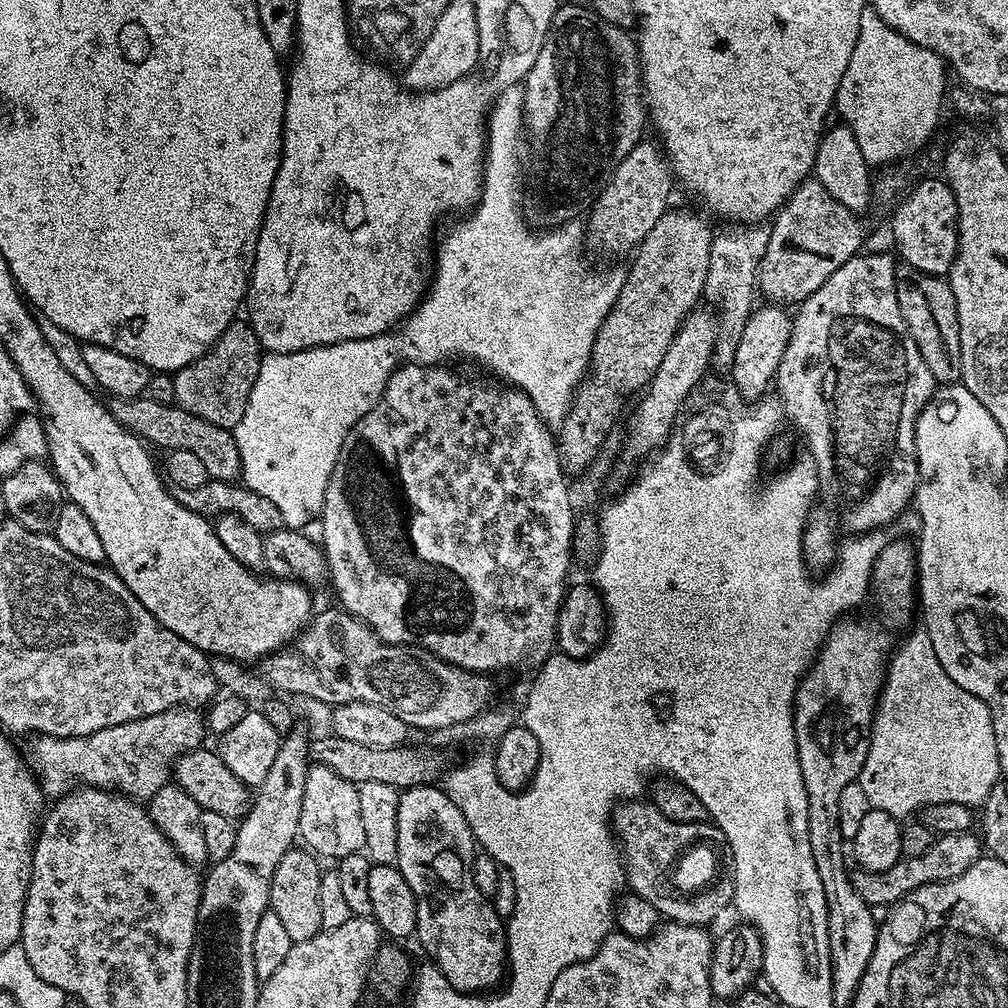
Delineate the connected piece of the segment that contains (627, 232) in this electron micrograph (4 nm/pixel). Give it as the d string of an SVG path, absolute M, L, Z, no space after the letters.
M648 138L640 143L618 162L612 171L612 177L600 195L596 197L586 216L586 236L600 248L608 252L631 253L644 239L650 230L654 230L654 222L669 211L668 199L672 196L674 177L672 167L668 165L668 157L659 143L651 144Z

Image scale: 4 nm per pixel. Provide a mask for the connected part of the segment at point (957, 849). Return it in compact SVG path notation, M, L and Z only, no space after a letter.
M975 831L946 834L933 839L930 850L926 850L926 854L918 854L918 858L903 857L885 872L853 871L851 873L852 885L854 890L858 890L858 894L862 894L864 901L870 905L888 904L887 906L895 906L903 900L906 894L918 890L922 886L941 884L966 874L966 870L970 870L970 866L974 866L974 862L981 859L981 856L982 840Z

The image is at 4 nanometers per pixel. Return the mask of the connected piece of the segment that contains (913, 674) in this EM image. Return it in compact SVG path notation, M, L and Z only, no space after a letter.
M912 632L899 644L900 641L886 665L882 695L872 715L866 762L858 781L862 790L866 790L869 805L897 818L911 817L928 804L938 802L962 802L971 809L982 806L992 787L1002 780L994 722L986 702L962 690L958 682L940 668L938 654L934 654L927 632Z

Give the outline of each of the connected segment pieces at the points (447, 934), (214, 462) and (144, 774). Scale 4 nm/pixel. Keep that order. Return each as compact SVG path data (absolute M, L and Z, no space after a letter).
M420 784L417 788L401 791L398 802L398 854L396 867L402 878L410 882L418 906L418 922L415 939L429 952L431 963L444 975L446 982L462 994L478 994L497 987L506 976L505 921L496 913L493 901L478 890L472 873L472 860L478 851L478 845L472 836L462 810L454 806L443 787L432 784Z
M112 398L107 401L108 412L128 432L139 436L149 445L157 444L168 452L190 450L206 466L206 474L213 480L236 482L241 479L242 458L238 454L238 442L235 435L227 428L214 426L198 414L190 414L178 405L154 402L149 398L120 400Z
M177 706L165 712L150 714L146 718L138 718L130 722L122 722L118 726L110 726L98 730L89 736L42 736L33 735L26 748L26 760L37 780L40 791L48 798L59 798L73 786L84 785L93 788L115 790L123 795L131 796L137 802L151 800L164 784L169 783L170 769L181 756L193 752L205 743L206 716L196 706Z

